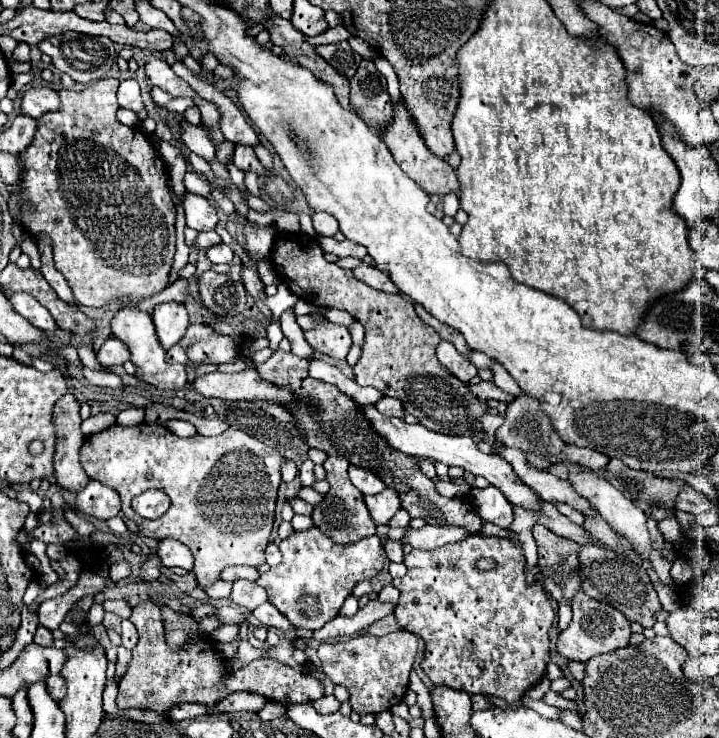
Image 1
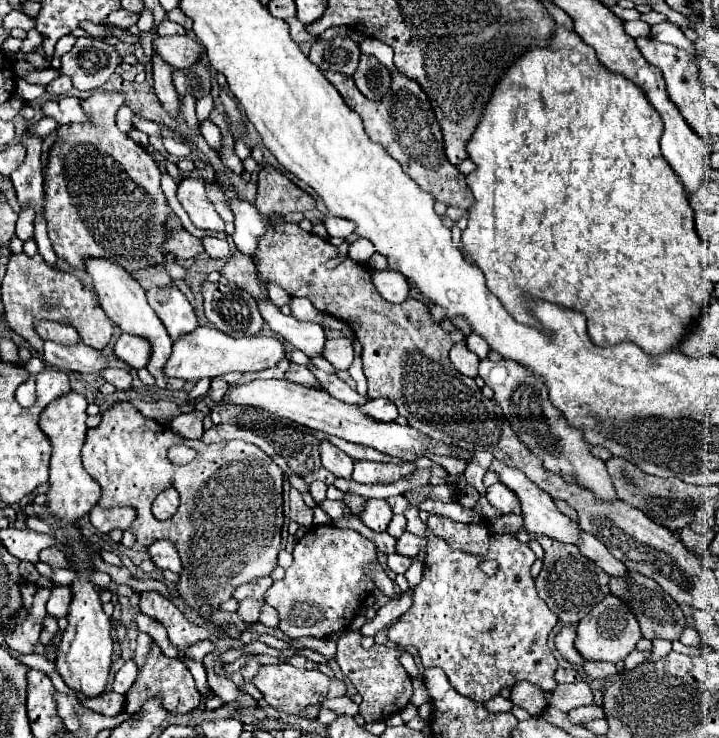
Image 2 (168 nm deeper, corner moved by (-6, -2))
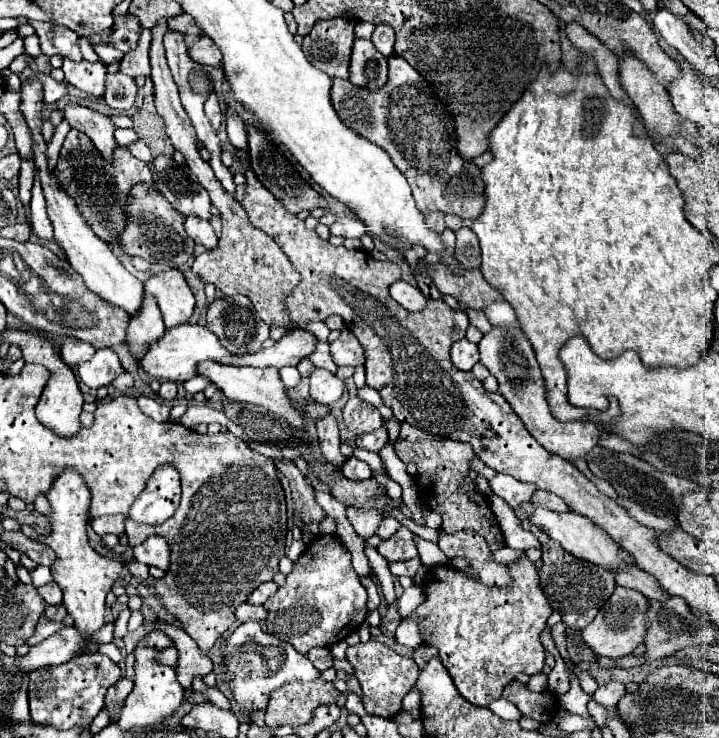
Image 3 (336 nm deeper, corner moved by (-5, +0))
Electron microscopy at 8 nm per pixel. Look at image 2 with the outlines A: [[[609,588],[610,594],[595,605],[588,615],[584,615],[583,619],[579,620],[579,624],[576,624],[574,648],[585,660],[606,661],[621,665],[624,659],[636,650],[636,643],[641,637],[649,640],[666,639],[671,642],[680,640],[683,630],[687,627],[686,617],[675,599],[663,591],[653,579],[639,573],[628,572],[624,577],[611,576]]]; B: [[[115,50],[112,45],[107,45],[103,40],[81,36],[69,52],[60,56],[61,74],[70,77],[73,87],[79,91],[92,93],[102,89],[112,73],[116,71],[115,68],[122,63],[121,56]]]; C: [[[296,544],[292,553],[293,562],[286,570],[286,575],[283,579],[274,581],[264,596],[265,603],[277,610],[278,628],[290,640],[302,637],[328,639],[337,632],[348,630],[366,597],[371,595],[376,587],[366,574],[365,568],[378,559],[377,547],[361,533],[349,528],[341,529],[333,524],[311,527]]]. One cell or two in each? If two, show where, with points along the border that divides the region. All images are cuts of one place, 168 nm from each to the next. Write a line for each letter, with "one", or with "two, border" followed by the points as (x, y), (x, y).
A: two, border (610, 594), (615, 594), (627, 605), (638, 622), (642, 636)
B: one
C: one

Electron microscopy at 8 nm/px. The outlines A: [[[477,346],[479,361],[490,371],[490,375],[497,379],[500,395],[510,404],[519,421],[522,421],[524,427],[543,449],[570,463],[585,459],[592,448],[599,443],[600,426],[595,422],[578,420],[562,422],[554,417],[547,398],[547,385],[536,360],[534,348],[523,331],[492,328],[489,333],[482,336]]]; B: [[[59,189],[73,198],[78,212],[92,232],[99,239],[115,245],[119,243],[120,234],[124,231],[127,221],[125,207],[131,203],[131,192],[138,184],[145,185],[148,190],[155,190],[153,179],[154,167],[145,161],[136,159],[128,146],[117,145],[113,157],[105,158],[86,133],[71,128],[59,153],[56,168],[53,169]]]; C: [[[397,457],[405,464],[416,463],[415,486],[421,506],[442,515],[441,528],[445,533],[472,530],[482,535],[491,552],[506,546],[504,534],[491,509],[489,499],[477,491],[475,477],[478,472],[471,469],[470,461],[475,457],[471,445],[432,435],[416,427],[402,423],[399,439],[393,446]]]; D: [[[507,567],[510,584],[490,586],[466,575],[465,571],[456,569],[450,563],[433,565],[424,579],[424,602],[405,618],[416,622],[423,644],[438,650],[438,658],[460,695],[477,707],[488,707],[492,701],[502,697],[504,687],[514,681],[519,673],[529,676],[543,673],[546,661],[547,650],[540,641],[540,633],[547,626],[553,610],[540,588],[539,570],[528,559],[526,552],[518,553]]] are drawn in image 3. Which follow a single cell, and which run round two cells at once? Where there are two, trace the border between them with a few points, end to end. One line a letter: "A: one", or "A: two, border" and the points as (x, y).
A: one
B: one
C: one
D: one

